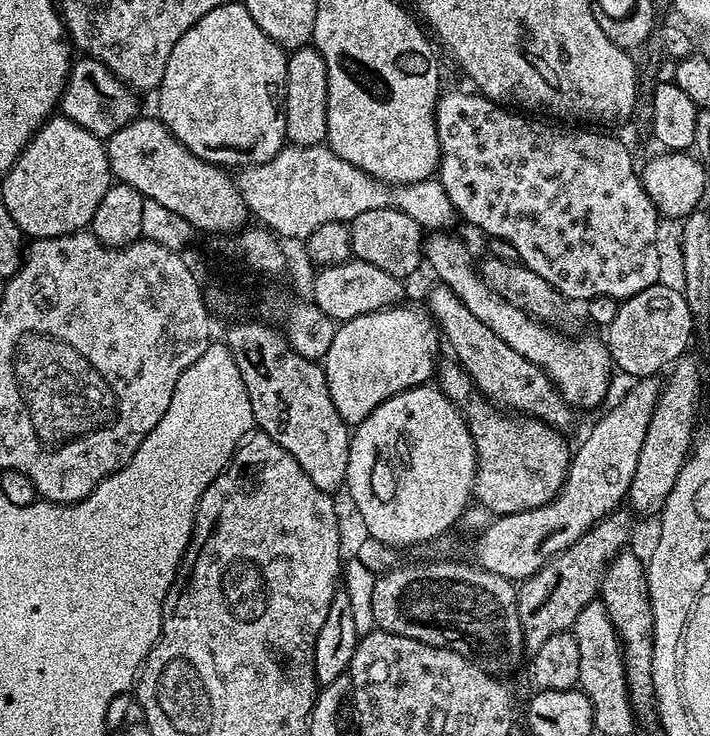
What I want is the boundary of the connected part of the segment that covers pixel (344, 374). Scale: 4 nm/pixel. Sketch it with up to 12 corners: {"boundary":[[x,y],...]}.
{"boundary":[[423,307],[337,327],[322,359],[334,410],[355,426],[437,371]]}

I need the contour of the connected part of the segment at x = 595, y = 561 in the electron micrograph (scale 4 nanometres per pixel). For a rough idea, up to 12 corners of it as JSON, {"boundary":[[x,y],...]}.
{"boundary":[[611,514],[516,593],[524,643],[566,632],[597,599],[628,520]]}

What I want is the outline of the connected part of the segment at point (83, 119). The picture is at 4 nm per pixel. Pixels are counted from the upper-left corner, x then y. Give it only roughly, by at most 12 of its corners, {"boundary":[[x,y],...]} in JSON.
{"boundary":[[102,62],[68,70],[59,111],[108,141],[137,119],[137,93]]}

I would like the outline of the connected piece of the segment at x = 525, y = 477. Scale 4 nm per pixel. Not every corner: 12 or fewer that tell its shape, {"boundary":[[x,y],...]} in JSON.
{"boundary":[[459,362],[438,387],[476,451],[475,503],[546,506],[572,452],[561,429],[509,414]]}

